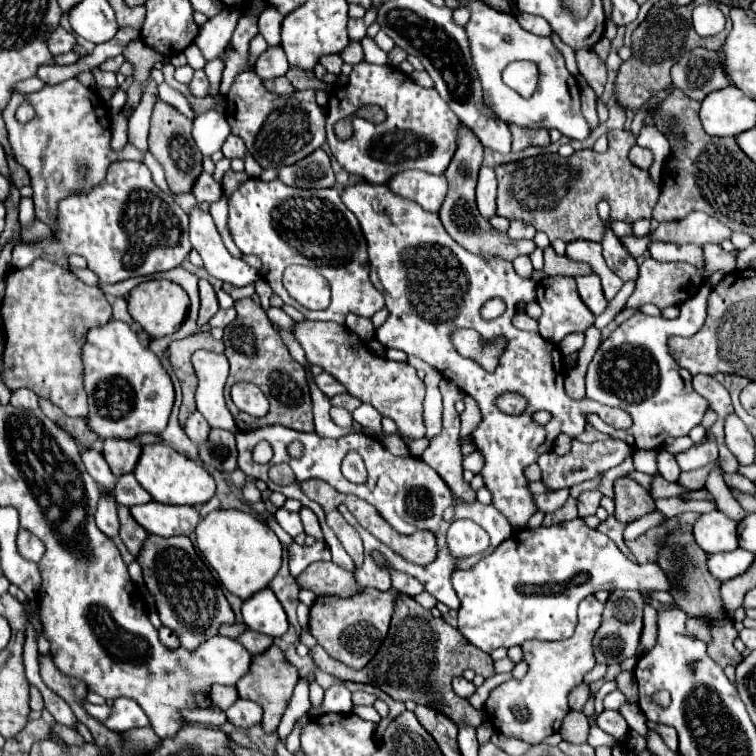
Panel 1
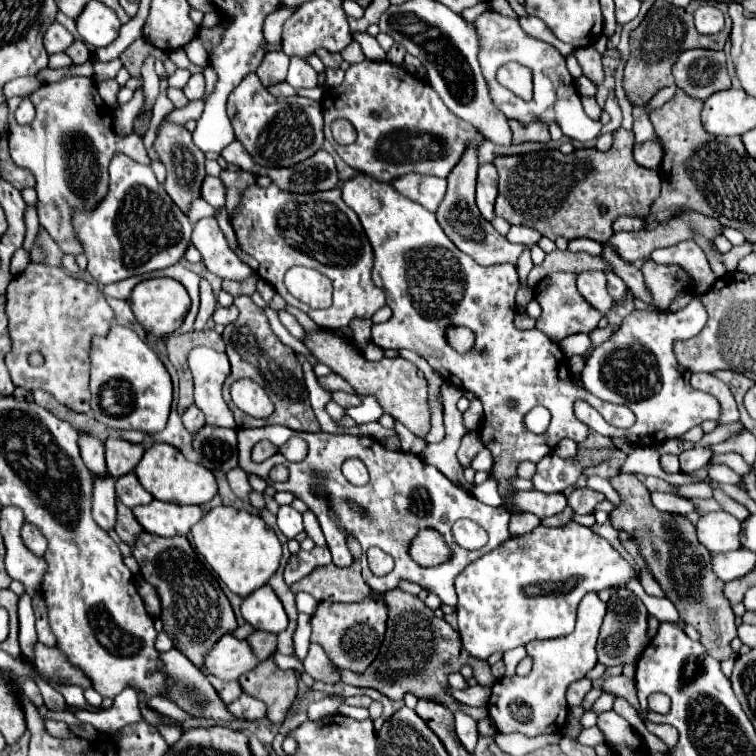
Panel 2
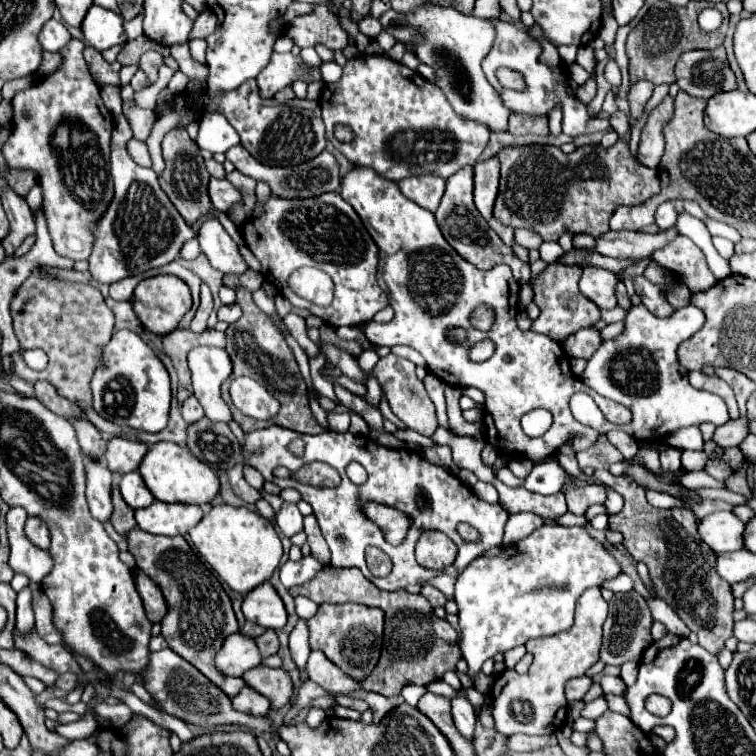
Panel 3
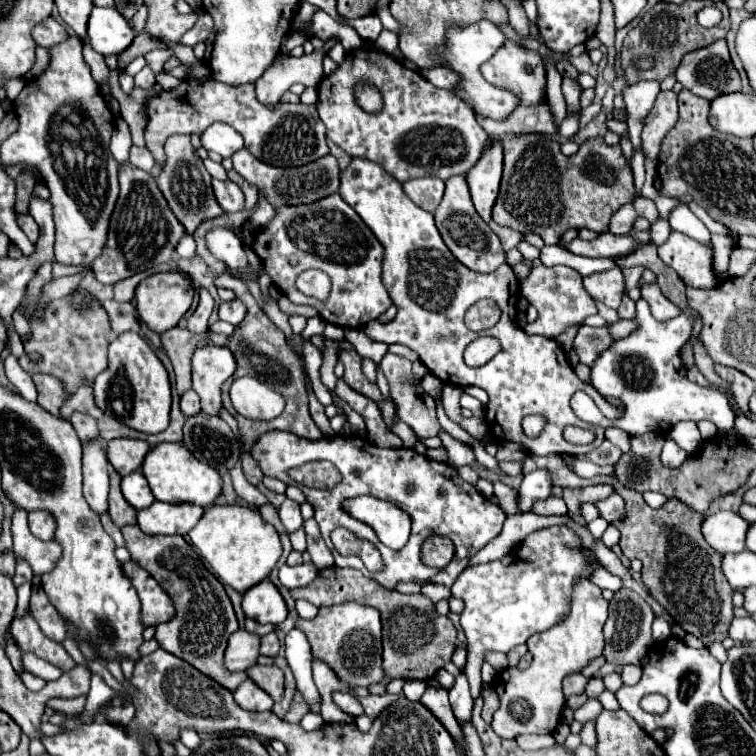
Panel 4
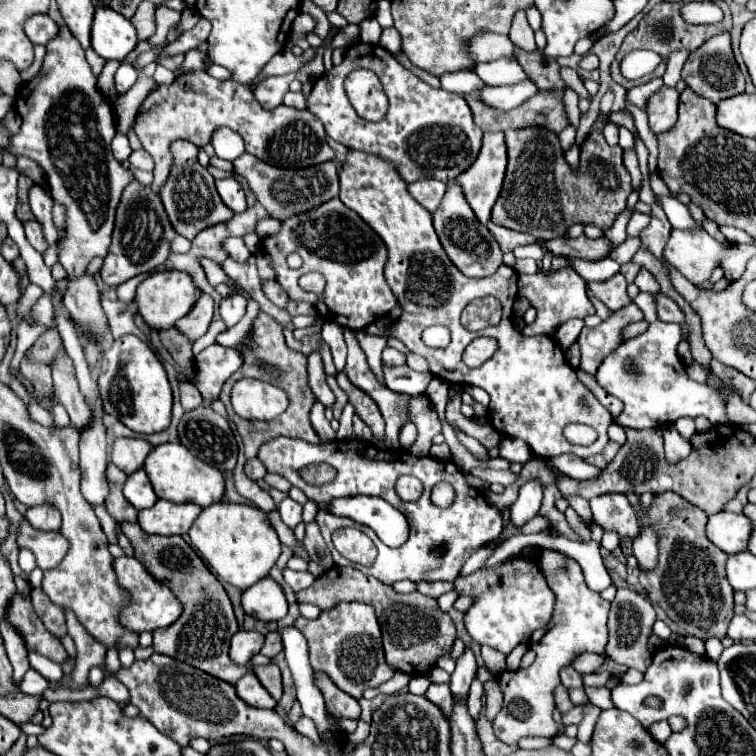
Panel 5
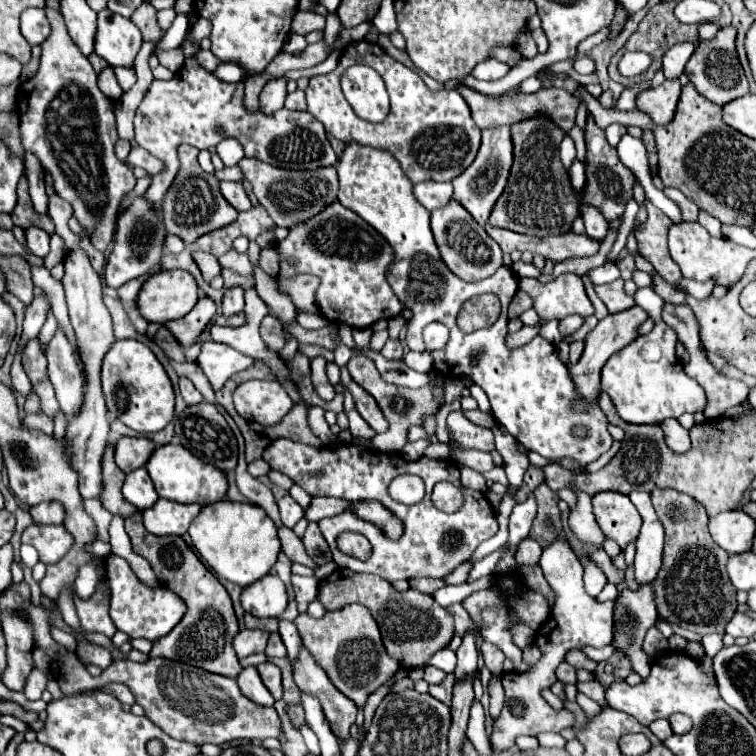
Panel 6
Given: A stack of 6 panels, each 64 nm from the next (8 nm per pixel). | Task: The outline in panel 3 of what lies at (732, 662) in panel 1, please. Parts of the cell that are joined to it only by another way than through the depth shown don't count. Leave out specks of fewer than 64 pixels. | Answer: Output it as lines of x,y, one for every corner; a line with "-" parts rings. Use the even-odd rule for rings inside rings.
606,470
594,471
594,478
612,486
622,498
624,508
618,514
610,514
610,530
620,530
624,534
626,550
638,560
644,562
650,570
650,578
656,586
656,596
664,598
676,614
686,622
690,630
696,632
698,644
704,646
710,654
718,656
724,650
724,642
732,636
732,594
730,584
720,580
716,574
716,554
700,540
696,530
696,516
688,508
670,508
658,510
648,504
646,491
627,476
612,476

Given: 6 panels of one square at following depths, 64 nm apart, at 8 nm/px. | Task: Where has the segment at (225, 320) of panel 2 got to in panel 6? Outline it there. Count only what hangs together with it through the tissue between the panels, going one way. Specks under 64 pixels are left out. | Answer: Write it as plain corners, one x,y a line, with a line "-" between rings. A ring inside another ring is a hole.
242,288
226,290
224,298
222,298
222,314
236,316
240,312
244,312
244,290

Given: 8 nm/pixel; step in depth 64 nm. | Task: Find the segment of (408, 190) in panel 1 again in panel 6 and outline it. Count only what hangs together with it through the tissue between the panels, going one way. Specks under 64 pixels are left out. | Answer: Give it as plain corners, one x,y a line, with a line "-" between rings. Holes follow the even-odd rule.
420,182
414,184
414,196
416,200
426,206
430,212
436,208
442,208
453,196
451,182

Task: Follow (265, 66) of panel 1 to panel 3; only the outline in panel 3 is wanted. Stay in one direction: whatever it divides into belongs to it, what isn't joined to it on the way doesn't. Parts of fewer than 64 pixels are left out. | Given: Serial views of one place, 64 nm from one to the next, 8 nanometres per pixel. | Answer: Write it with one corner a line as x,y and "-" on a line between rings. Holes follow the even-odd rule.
272,54
268,66
258,74
258,86
264,98
272,98
280,88
286,88
294,82
296,76
308,76
312,78
312,82
322,80
320,70
316,68
308,68
300,58
292,56
292,54
-
300,66
304,66
306,70
298,70

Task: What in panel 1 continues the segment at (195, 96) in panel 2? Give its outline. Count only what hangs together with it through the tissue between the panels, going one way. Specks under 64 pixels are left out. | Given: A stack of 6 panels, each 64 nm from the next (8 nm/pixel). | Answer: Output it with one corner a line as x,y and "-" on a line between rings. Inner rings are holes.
196,70
192,82
190,82
190,90
194,96
208,96
210,92
210,82
208,76
204,74
204,70

